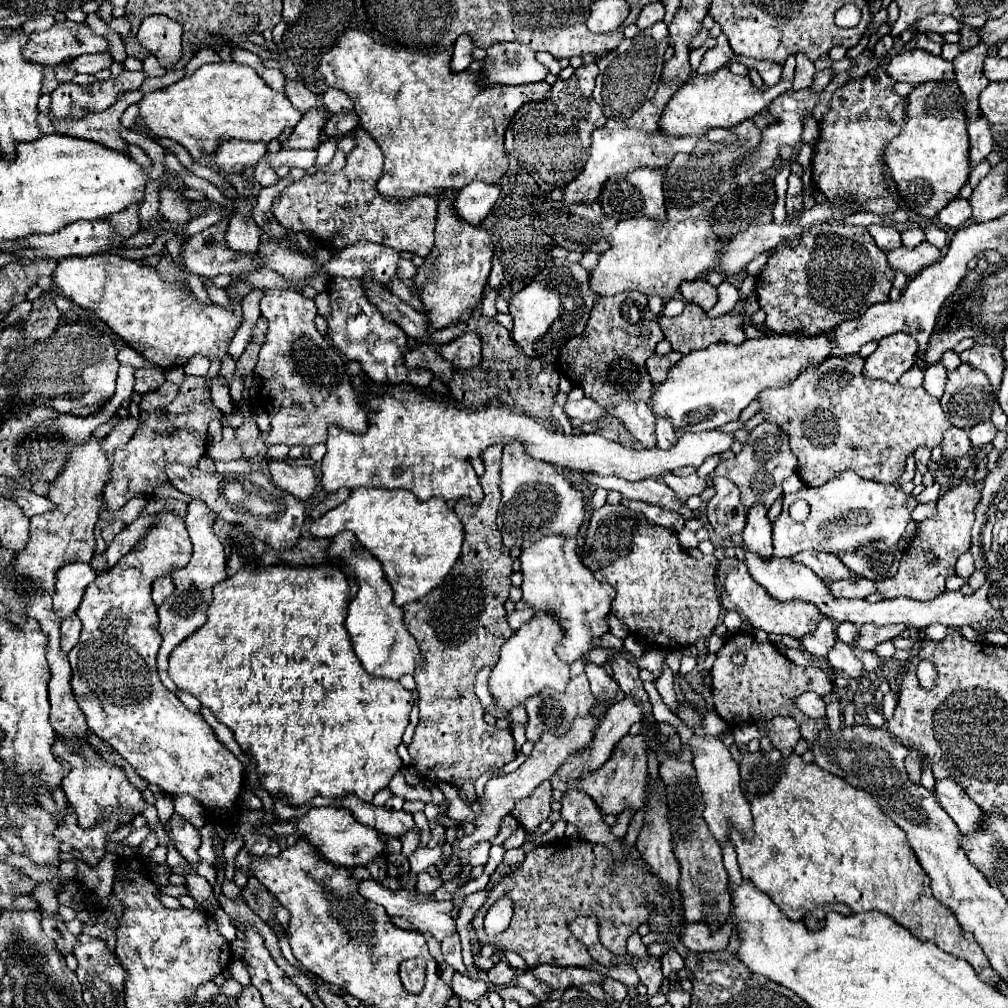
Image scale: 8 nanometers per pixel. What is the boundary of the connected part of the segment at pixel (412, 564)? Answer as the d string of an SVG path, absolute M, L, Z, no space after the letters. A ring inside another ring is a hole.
M380 488L352 490L346 502L328 510L322 518L312 522L312 526L310 526L310 534L314 538L328 538L328 540L344 530L352 532L356 536L358 544L382 564L386 580L390 582L390 586L394 590L396 606L404 606L408 602L420 600L422 596L426 596L428 590L436 588L446 578L446 574L452 570L454 562L460 556L462 536L464 536L458 516L446 506L446 502L442 498L430 498L426 502L422 502L408 490L380 490Z

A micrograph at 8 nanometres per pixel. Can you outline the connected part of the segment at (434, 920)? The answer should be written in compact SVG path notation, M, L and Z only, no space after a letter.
M362 880L358 888L360 896L386 908L388 916L400 916L418 930L428 930L436 940L442 942L456 928L450 918L452 902L420 902L410 890L390 890L376 880Z

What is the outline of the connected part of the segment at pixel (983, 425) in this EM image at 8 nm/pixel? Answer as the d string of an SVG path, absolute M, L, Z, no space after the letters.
M988 420L988 422L980 422L978 426L970 428L970 442L974 448L982 448L986 444L990 444L996 436L996 428L994 424Z

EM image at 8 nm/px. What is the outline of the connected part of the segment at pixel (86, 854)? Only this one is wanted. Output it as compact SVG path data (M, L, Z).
M68 806L66 810L66 816L64 816L64 824L58 828L60 832L60 838L68 844L74 846L74 850L80 852L82 860L88 864L88 866L96 866L102 856L106 854L106 834L114 832L120 824L126 824L132 820L132 814L120 814L120 816L112 816L108 818L104 824L98 824L90 830L84 830L76 824L76 814L74 810Z

